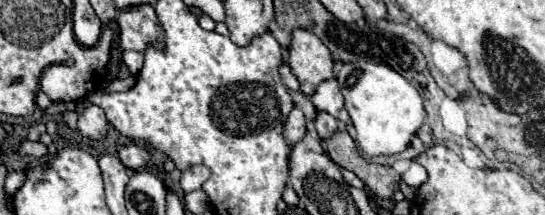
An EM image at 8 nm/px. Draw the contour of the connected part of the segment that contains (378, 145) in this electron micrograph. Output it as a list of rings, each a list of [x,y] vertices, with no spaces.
[[[370,61],[344,63],[336,81],[340,83],[346,111],[356,127],[356,143],[366,155],[394,155],[410,145],[412,135],[422,127],[426,117],[422,97],[410,81],[388,65]]]

